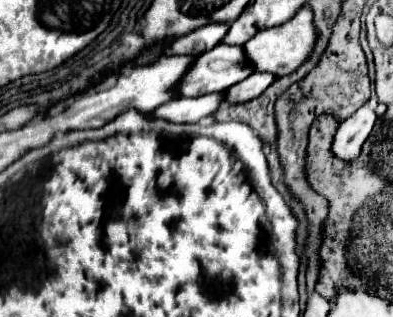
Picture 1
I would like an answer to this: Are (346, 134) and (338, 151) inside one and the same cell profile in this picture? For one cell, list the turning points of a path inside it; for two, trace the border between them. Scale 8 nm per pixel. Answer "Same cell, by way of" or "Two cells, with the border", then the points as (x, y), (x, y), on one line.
Same cell, by way of (342, 143)

